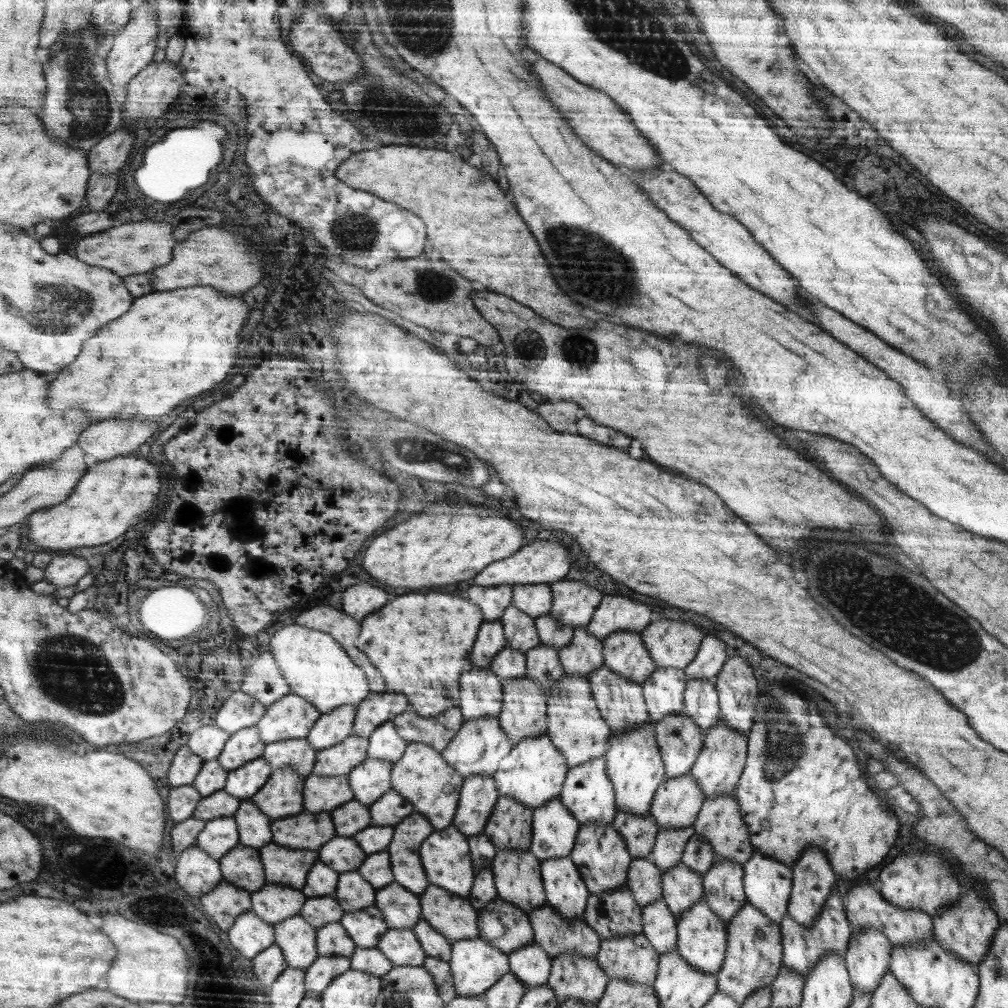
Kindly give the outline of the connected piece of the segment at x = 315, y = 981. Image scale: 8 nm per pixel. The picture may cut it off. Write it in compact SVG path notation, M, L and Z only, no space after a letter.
M321 956L306 969L306 990L321 996L332 980L350 970L350 959L344 956Z

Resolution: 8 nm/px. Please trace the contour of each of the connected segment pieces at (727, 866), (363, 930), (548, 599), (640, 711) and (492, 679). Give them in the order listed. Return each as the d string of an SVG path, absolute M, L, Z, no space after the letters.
M718 862L703 876L703 898L710 910L730 925L730 920L744 908L748 899L744 889L744 870L734 862Z
M375 905L344 913L339 922L360 948L374 948L389 930L384 915Z
M516 584L512 587L511 604L530 618L549 614L553 606L553 591L548 584Z
M604 664L588 676L588 682L592 686L592 694L599 714L609 724L612 734L630 732L651 724L651 717L645 704L644 688L639 684L618 677L614 670L606 668Z
M490 668L468 670L460 676L458 709L466 721L498 718L503 700L502 684Z

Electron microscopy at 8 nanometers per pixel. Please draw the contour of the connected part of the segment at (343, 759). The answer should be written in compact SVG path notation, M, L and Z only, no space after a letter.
M350 735L342 743L316 753L311 774L316 776L347 775L367 759L368 738Z

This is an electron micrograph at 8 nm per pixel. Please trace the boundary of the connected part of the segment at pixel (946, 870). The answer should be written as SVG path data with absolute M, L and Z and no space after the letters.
M908 852L904 856L898 856L880 872L878 876L878 890L882 898L893 903L898 908L906 910L918 910L926 912L933 918L938 914L938 910L946 910L958 902L962 896L960 886L954 880L954 874L950 872L950 864L942 862L938 856L918 856L922 852Z

